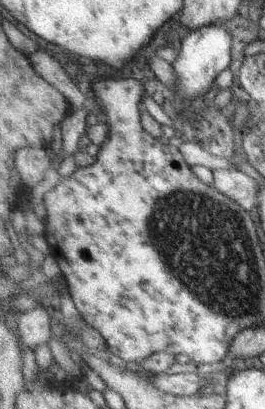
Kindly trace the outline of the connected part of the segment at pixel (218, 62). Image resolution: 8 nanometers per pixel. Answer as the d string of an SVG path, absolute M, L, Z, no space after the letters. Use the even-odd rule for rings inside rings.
M221 24L204 26L190 33L182 40L179 58L174 61L173 66L177 75L176 93L174 105L179 110L183 102L206 95L214 86L216 77L226 71L232 63L232 36Z

